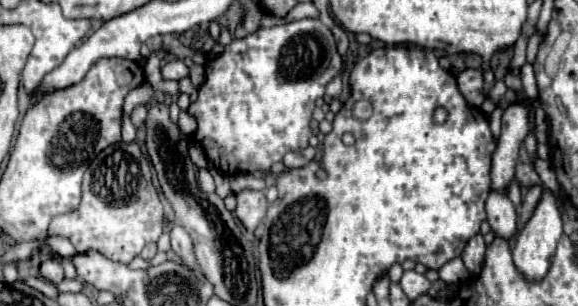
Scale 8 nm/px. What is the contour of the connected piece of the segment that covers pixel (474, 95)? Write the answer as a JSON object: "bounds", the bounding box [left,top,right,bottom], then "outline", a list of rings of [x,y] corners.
{"bounds":[457,69,485,107],"outline":[[[465,69],[457,75],[457,87],[469,107],[479,107],[485,101],[483,95],[483,73],[479,69]]]}

